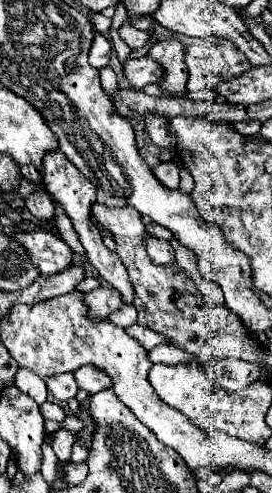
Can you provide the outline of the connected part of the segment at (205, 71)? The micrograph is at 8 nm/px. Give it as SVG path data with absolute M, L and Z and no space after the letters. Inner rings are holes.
M159 25L153 27L153 33L159 39L179 39L185 45L185 63L189 69L189 81L187 81L187 91L201 91L205 87L217 87L219 81L227 79L227 77L235 77L243 71L247 71L251 67L251 63L247 61L247 57L243 57L243 53L239 53L239 49L235 49L235 45L231 45L231 41L221 39L221 37L207 37L207 39L191 39L191 37L175 37L175 33L163 33L163 29L159 29Z

